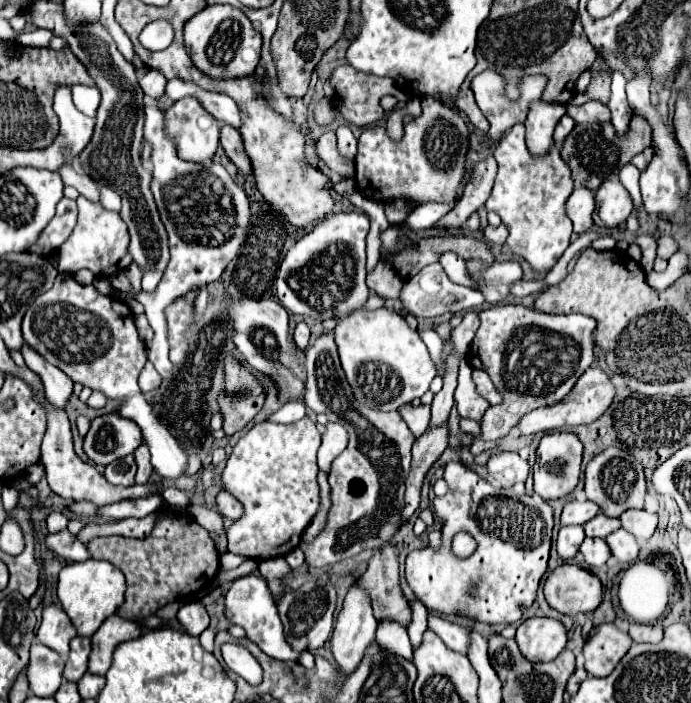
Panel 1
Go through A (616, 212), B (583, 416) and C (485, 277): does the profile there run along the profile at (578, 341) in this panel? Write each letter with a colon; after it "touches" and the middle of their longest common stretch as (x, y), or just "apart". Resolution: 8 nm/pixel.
A: apart
B: touches (553, 404)
C: touches (496, 303)

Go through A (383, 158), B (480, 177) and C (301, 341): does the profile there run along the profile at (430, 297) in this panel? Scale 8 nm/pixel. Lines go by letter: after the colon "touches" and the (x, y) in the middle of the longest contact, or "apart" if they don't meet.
A: apart
B: apart
C: apart

